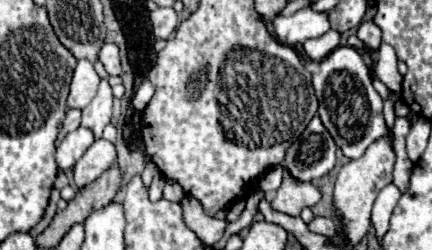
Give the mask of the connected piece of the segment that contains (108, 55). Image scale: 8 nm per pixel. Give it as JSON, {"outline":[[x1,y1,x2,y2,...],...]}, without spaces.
{"outline":[[112,42,104,44,98,58,100,58,100,62,104,64,104,68,106,68,106,72,108,72,110,76,120,76,120,74,122,74,122,66,120,66,120,50,116,48,116,44,112,44]]}

